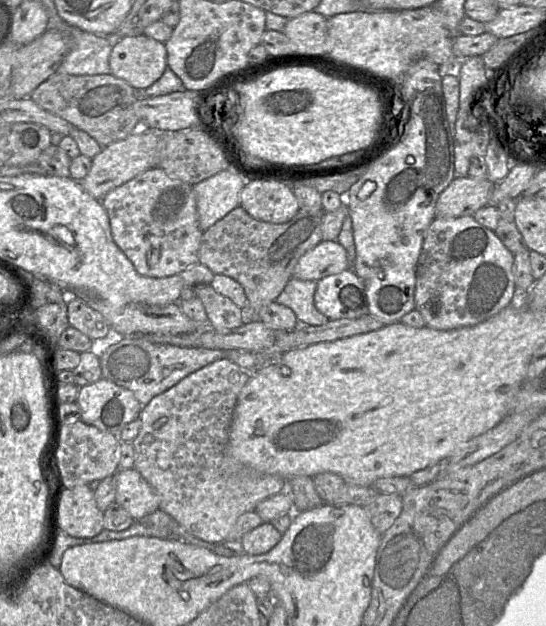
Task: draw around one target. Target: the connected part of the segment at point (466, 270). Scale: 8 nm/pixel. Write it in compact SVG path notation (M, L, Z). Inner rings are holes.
M466 215L452 218L434 218L428 226L427 230L425 231L425 237L422 243L422 248L416 266L416 282L414 290L415 309L418 310L422 315L425 321L425 326L437 330L450 330L465 326L471 326L485 321L486 319L497 314L509 305L525 306L519 304L521 295L518 294L515 287L513 274L513 259L514 254L512 254L504 246L504 244L496 236L494 231L478 223L472 216Z

